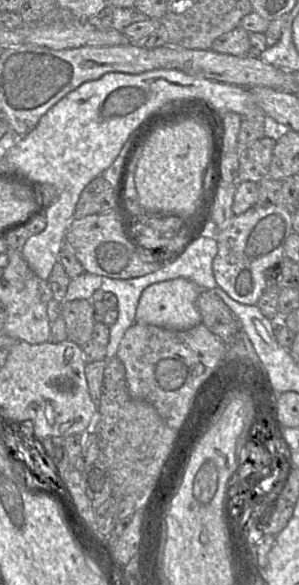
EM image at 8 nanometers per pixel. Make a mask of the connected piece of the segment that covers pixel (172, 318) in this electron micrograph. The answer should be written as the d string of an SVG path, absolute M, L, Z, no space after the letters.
M182 277L151 284L143 290L140 296L135 322L167 329L188 330L202 323L196 306L199 293L200 289L195 283Z

